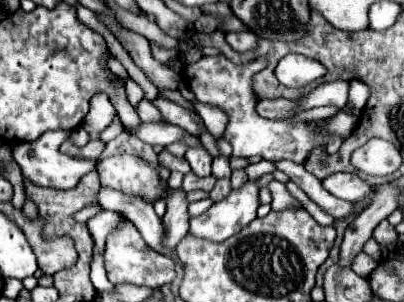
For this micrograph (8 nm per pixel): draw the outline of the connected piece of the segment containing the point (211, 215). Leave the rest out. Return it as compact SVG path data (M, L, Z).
M247 181L241 189L233 189L223 201L213 203L205 213L191 217L191 233L209 241L225 241L239 233L257 217L259 185Z

